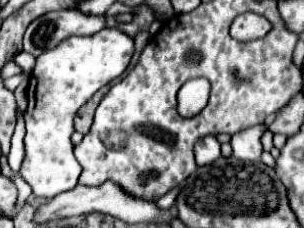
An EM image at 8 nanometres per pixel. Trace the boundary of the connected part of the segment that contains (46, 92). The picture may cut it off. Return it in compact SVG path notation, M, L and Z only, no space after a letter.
M105 28L93 36L71 36L57 48L43 52L29 78L29 108L25 112L25 160L19 170L35 196L53 198L77 186L81 166L73 156L73 118L77 110L105 84L121 76L133 54L133 38L119 28Z

